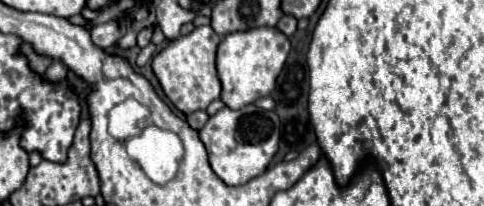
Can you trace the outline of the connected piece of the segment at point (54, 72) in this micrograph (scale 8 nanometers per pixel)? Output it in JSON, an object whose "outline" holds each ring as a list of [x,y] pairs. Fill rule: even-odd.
{"outline":[[[56,60],[48,67],[43,75],[45,75],[45,79],[57,83],[57,81],[63,81],[67,73],[67,67],[62,62]]]}

